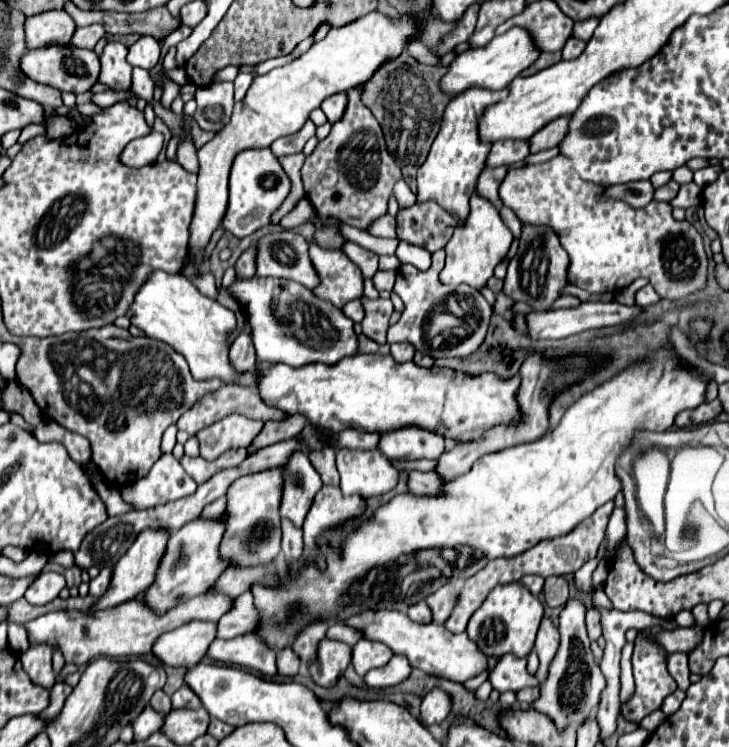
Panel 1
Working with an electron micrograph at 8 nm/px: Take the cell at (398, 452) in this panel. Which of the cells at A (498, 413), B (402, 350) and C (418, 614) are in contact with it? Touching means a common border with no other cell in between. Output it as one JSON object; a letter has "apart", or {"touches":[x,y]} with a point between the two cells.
{"A":{"touches":[418,427]},"B":"apart","C":"apart"}

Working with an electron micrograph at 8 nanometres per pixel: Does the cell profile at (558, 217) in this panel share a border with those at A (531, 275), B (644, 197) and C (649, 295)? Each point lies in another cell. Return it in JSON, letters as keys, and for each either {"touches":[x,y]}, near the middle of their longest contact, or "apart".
{"A":{"touches":[559,244]},"B":{"touches":[625,201]},"C":{"touches":[655,290]}}

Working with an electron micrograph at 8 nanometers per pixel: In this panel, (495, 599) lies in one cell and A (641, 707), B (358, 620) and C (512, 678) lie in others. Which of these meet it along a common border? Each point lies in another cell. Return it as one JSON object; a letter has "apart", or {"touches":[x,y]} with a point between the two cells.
{"A":"apart","B":{"touches":[478,646]},"C":{"touches":[512,655]}}

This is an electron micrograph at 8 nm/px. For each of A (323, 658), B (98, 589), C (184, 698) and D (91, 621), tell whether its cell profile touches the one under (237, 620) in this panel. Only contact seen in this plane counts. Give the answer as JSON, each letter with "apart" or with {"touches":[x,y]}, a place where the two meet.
{"A":"apart","B":"apart","C":"apart","D":{"touches":[227,611]}}

